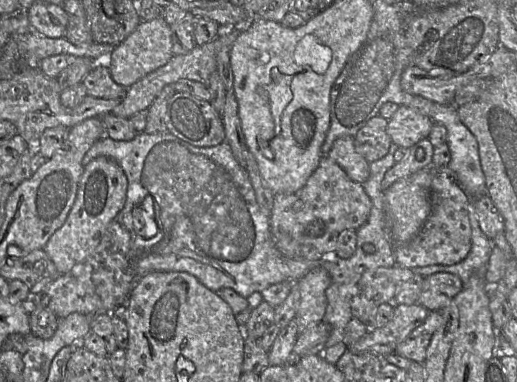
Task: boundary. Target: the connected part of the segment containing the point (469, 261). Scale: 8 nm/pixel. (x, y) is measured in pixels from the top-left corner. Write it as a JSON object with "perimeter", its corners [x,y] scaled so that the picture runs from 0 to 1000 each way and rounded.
{"perimeter":[[[911,526],[905,537],[905,555],[911,589],[911,649],[905,668],[878,694],[830,694],[799,702],[803,717],[824,725],[847,712],[872,715],[886,723],[896,743],[901,743],[917,717],[936,728],[952,652],[952,631],[928,599]]]}

